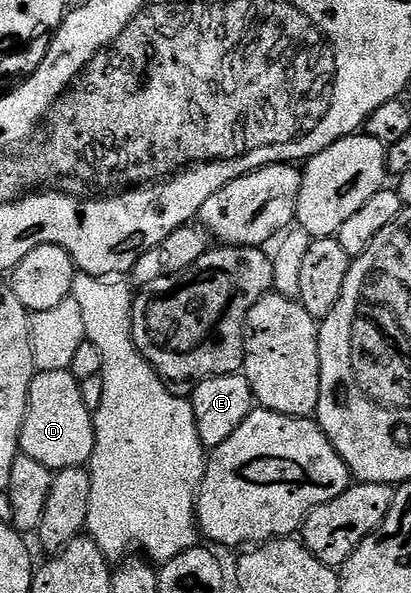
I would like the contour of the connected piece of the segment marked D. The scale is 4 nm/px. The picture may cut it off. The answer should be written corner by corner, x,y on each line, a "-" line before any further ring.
42,370
37,373
30,384
28,393
28,411
20,433
20,454
30,460
38,460
50,471
65,470
66,468
87,467
92,460
95,444
95,424
93,411
86,408
82,400
80,382
67,370

